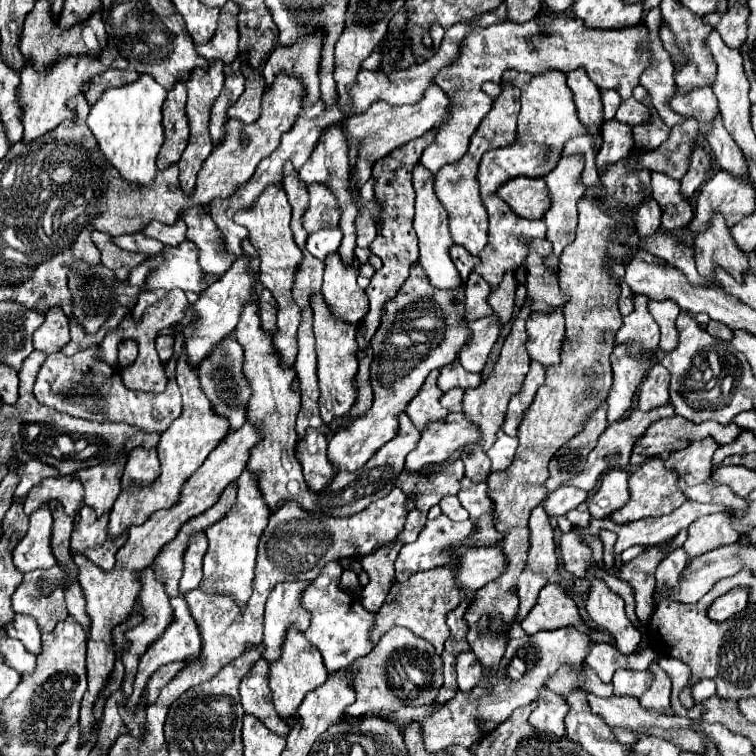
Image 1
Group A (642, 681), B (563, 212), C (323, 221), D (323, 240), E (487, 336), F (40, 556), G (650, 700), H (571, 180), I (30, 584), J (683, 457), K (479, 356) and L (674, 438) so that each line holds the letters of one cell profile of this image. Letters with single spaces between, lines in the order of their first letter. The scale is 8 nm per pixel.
A
B H
C
D
E K
F
G
I
J
L

